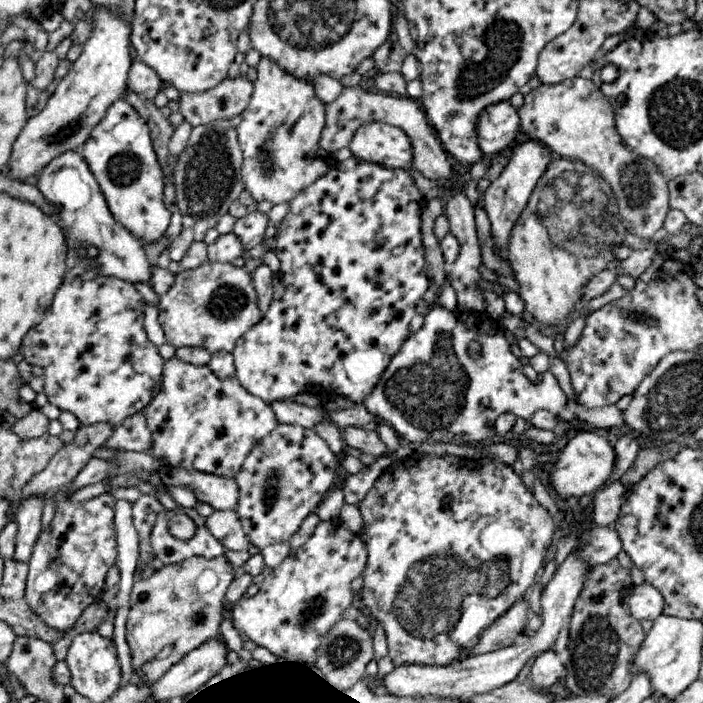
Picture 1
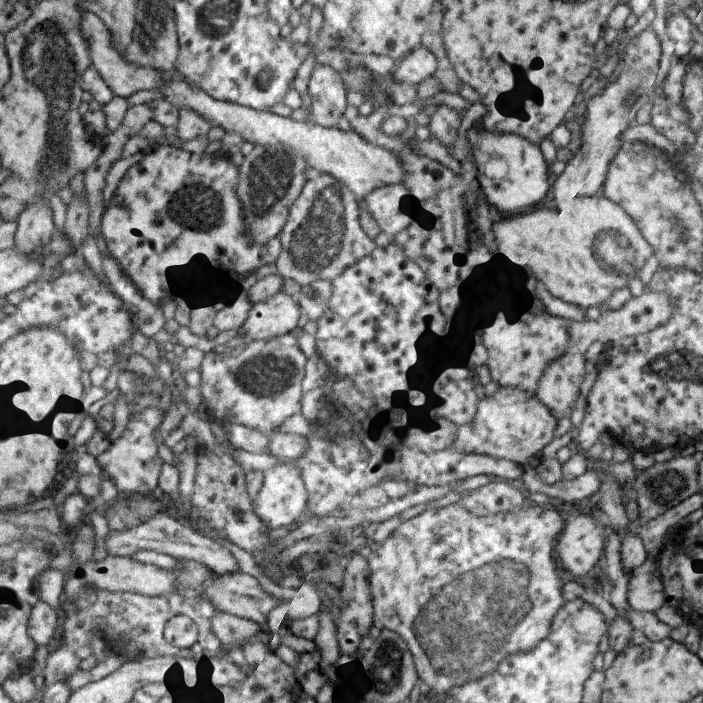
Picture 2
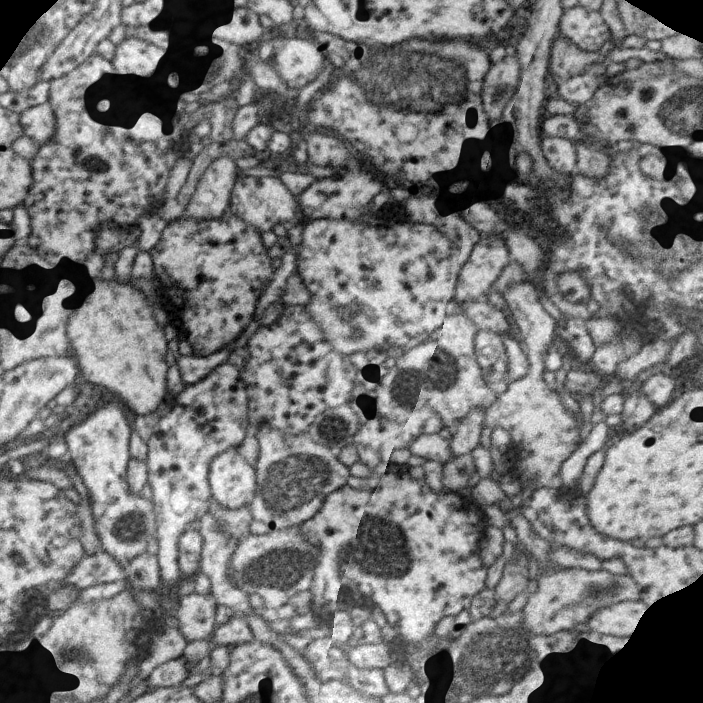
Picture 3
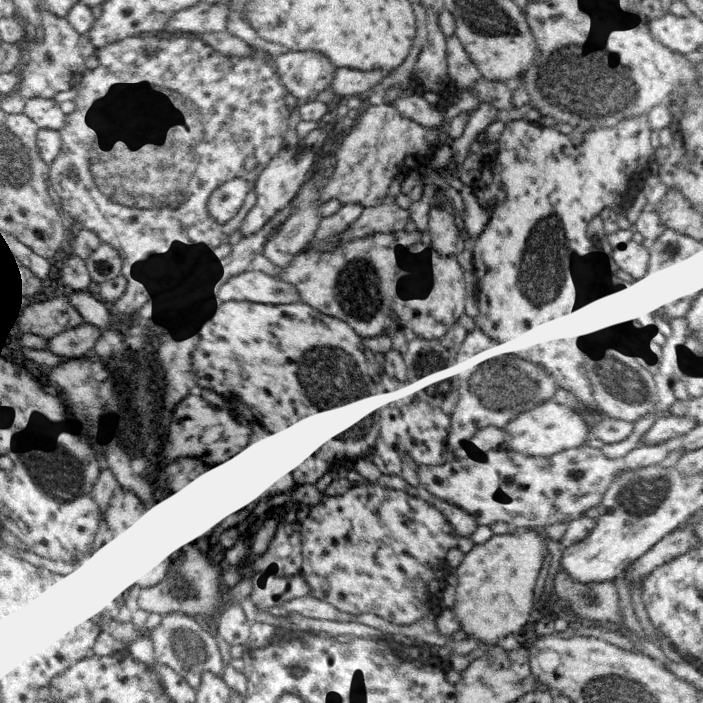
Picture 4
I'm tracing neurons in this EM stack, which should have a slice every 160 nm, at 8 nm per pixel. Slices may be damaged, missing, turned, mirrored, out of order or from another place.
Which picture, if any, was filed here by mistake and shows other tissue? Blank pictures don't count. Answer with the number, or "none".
none

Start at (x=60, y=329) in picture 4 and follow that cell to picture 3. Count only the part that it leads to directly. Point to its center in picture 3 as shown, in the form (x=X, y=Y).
(x=527, y=95)

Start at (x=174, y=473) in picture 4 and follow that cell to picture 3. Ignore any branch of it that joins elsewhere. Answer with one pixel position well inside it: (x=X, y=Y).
(x=324, y=149)

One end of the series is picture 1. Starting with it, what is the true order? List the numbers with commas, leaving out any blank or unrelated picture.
1, 2, 3, 4

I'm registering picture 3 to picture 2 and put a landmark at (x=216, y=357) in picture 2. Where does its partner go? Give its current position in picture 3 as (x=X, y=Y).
(x=459, y=417)

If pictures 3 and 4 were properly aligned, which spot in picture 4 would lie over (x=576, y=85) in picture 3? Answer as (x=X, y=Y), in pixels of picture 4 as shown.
(x=38, y=272)

